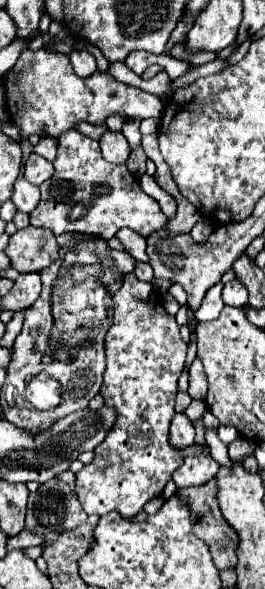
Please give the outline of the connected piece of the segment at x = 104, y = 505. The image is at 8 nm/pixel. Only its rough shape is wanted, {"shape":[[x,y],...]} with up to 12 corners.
{"shape":[[133,273],[113,293],[101,395],[117,423],[77,473],[131,519],[185,455],[169,423],[187,343]]}

